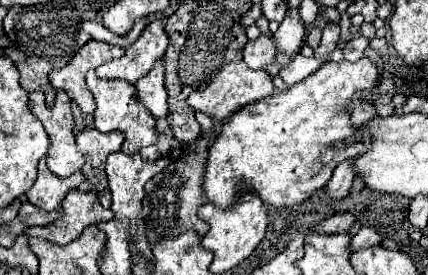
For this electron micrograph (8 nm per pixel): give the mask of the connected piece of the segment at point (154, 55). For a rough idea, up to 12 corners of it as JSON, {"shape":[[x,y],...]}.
{"shape":[[155,19],[97,77],[137,83],[163,59],[169,35]]}

